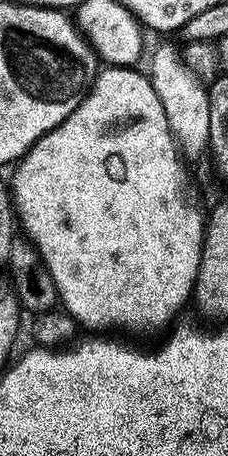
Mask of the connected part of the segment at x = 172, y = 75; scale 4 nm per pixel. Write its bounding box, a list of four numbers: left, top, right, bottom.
[150,44,211,153]

